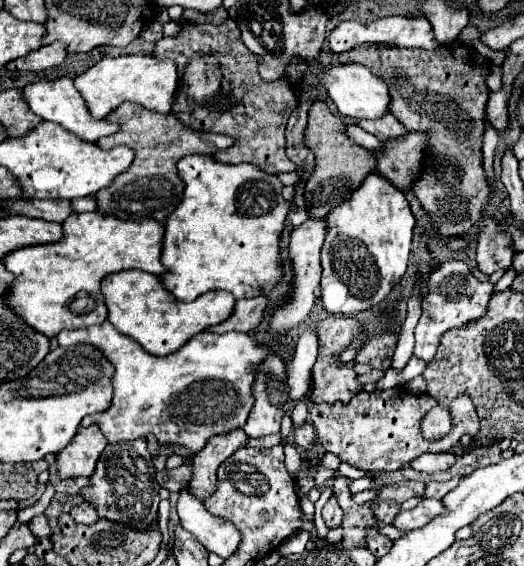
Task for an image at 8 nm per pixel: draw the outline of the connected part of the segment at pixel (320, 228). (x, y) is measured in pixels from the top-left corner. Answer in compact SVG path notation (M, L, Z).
M308 219L292 231L292 235L290 235L290 257L292 257L292 267L294 267L294 293L292 293L290 303L284 305L282 309L278 309L272 315L272 333L276 329L280 329L284 333L284 329L292 329L298 323L308 319L308 315L314 307L318 285L320 285L320 275L322 275L320 249L322 249L326 231L328 231L328 221L326 219Z

